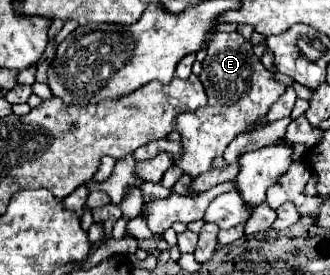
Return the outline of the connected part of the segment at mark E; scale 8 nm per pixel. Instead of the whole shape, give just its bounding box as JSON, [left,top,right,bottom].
[175,32,285,178]

